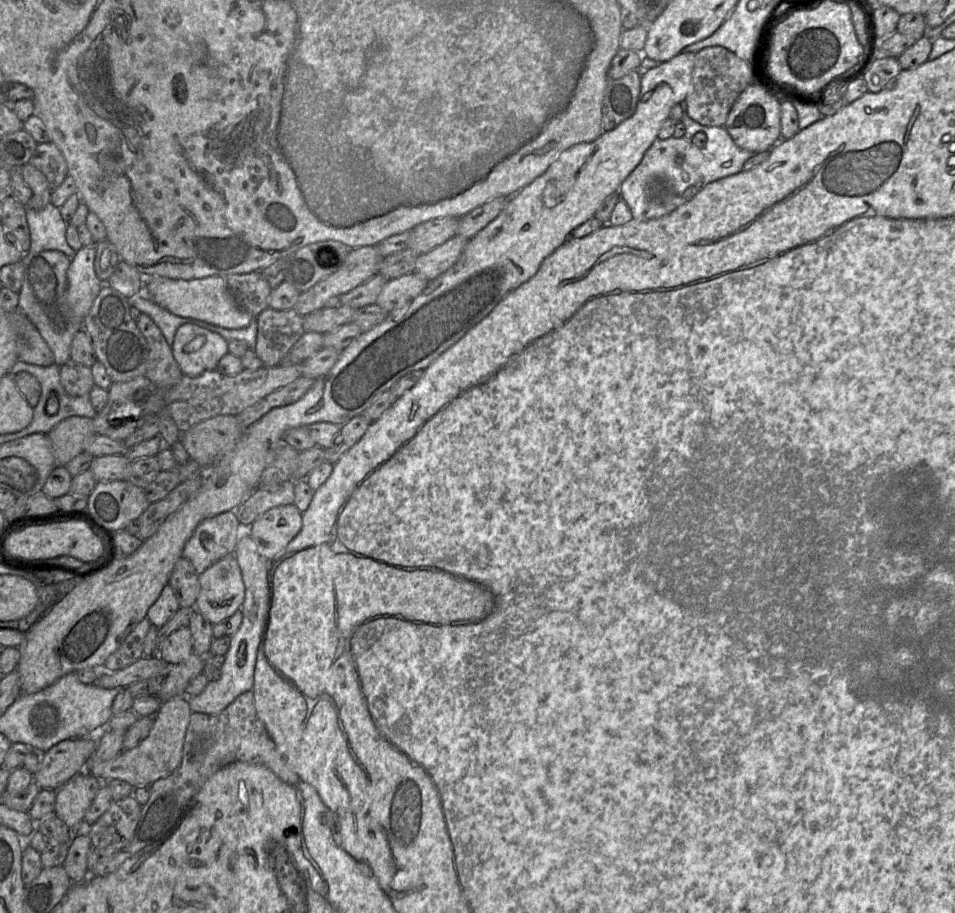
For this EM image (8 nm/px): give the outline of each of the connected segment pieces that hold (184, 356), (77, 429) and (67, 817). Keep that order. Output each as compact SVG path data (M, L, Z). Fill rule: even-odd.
M191 323L177 329L171 349L182 374L190 377L215 370L219 360L229 352L225 338Z
M68 417L47 434L52 443L56 466L65 466L85 449L85 441L96 435L93 419L88 417Z
M82 771L57 789L55 814L73 833L83 830L84 816L102 783L89 772Z

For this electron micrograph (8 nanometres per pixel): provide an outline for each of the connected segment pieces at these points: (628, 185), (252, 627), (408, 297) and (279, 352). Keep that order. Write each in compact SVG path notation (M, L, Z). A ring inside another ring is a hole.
M683 115L685 135L682 138L656 139L642 161L622 182L620 199L624 200L635 220L663 217L690 201L706 185L742 171L744 163L754 154L737 146L725 127L704 126ZM697 132L707 136L704 148L697 148L692 138Z
M244 531L239 536L237 541L234 556L238 562L241 570L242 579L245 586L245 597L241 605L241 611L243 615L242 623L237 632L231 636L230 647L227 653L224 655L225 660L221 667L221 677L216 681L210 681L204 688L204 690L197 696L189 697L188 702L192 712L199 712L205 714L218 714L229 706L239 695L246 691L253 689L254 685L254 671L257 661L258 647L260 638L262 635L263 627L265 624L265 615L267 612L268 604L268 572L267 561L271 559L264 559L257 551L257 547L249 534Z
M409 273L391 279L384 285L375 304L390 313L420 295L429 281L417 273Z
M267 308L256 317L256 320L258 328L255 352L263 366L278 366L305 333L303 317L293 309Z

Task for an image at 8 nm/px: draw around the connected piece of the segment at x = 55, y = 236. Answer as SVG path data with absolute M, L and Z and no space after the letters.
M51 202L40 210L26 208L26 219L30 232L29 252L56 250L70 260L74 257L76 252L66 241L67 223L59 208Z

